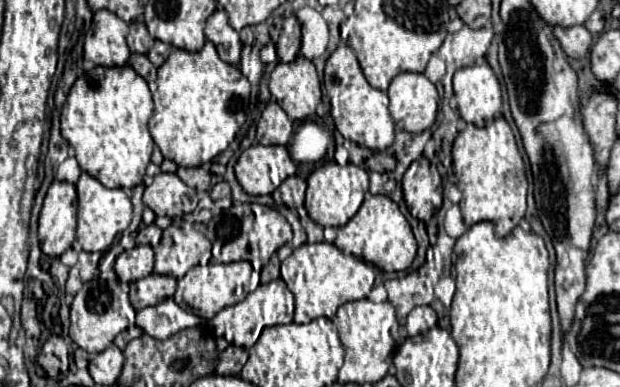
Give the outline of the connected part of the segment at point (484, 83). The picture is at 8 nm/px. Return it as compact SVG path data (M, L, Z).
M487 61L459 69L453 77L459 115L477 127L493 121L501 109L501 85Z

